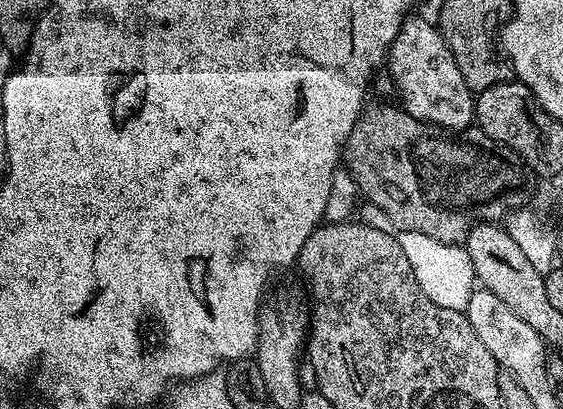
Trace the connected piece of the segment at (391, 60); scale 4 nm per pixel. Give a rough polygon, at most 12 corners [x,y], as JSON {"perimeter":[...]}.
{"perimeter":[[408,16],[387,53],[402,108],[472,128],[475,97],[438,24]]}

